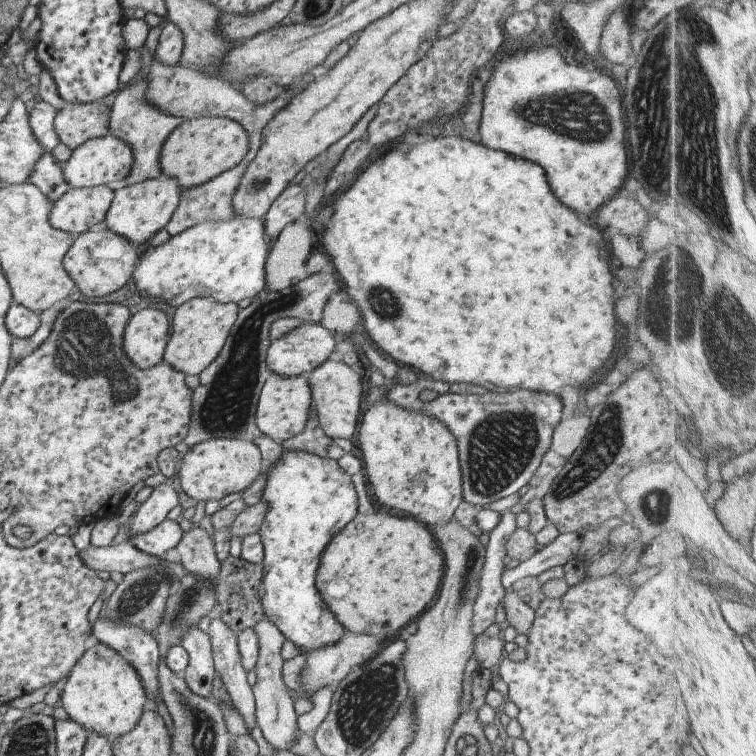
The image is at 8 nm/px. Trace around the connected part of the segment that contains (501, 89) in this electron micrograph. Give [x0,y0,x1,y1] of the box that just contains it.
[478,47,628,216]

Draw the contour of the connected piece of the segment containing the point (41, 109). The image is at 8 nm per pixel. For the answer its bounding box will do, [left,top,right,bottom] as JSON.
[28,101,60,152]

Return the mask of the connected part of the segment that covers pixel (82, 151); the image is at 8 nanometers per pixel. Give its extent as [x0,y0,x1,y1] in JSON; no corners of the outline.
[61,135,134,188]

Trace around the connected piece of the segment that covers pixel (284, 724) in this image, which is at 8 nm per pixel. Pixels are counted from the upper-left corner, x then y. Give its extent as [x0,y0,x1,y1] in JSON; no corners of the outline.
[252,618,301,750]

